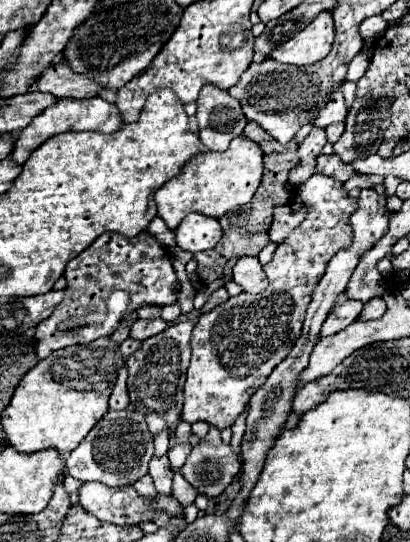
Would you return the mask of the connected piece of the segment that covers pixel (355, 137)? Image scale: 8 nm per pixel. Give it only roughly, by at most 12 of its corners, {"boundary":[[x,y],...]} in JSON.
{"boundary":[[391,96],[355,98],[335,142],[343,162],[379,150]]}

